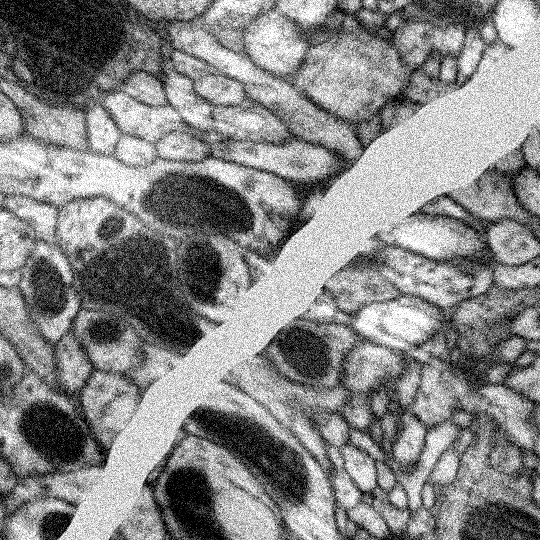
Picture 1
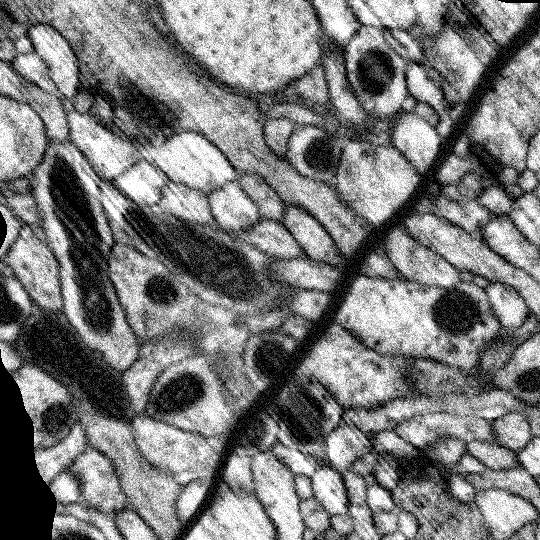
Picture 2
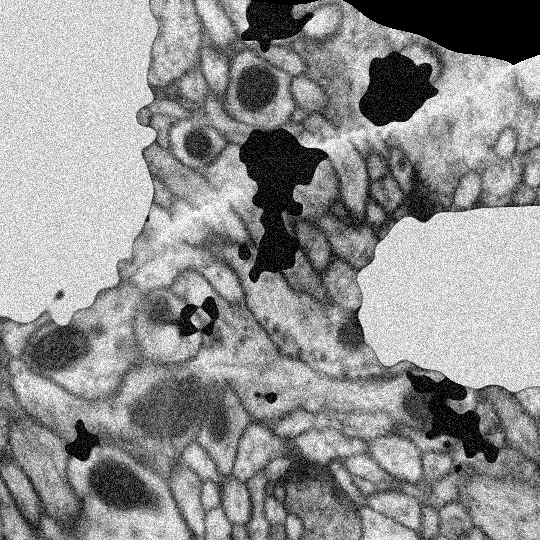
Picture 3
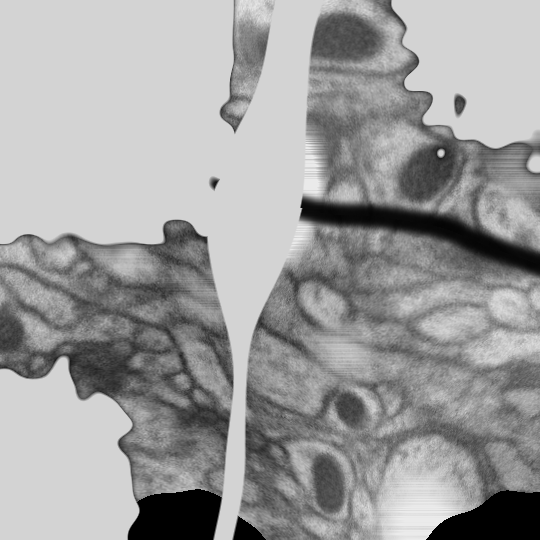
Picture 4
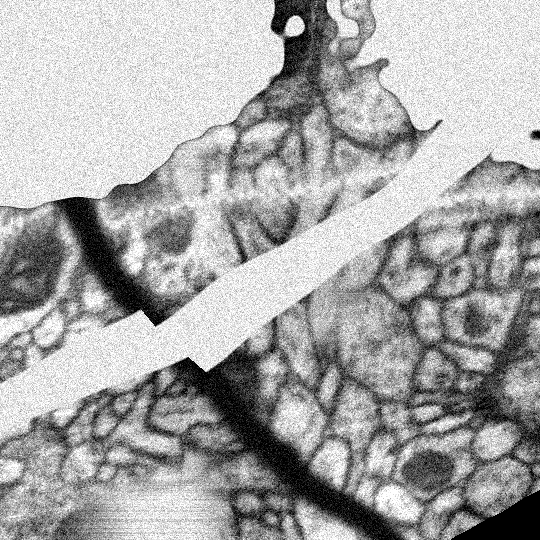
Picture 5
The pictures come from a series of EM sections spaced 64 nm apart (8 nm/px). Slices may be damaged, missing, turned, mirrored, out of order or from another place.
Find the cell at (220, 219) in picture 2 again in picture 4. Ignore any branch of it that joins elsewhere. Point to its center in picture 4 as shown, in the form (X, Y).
(459, 323)

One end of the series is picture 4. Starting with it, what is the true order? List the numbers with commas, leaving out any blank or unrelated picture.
4, 3, 2, 1, 5

